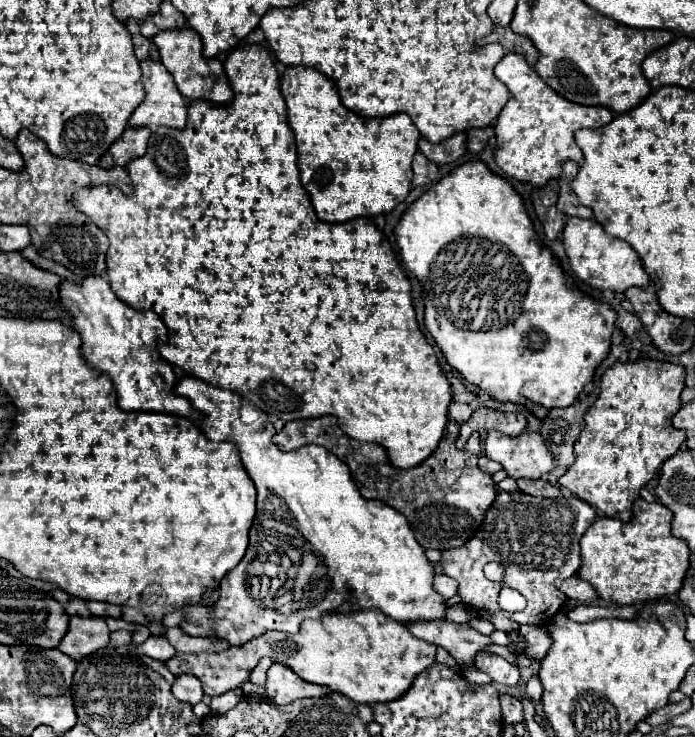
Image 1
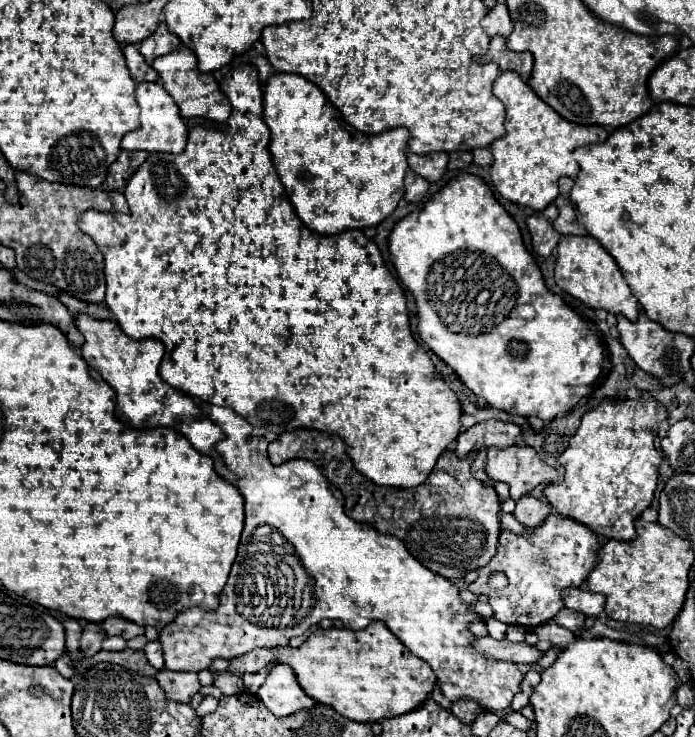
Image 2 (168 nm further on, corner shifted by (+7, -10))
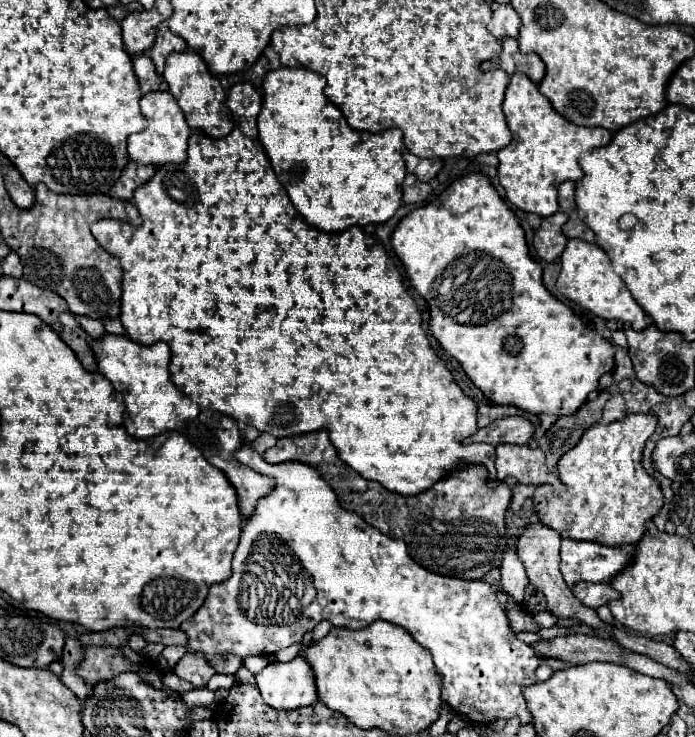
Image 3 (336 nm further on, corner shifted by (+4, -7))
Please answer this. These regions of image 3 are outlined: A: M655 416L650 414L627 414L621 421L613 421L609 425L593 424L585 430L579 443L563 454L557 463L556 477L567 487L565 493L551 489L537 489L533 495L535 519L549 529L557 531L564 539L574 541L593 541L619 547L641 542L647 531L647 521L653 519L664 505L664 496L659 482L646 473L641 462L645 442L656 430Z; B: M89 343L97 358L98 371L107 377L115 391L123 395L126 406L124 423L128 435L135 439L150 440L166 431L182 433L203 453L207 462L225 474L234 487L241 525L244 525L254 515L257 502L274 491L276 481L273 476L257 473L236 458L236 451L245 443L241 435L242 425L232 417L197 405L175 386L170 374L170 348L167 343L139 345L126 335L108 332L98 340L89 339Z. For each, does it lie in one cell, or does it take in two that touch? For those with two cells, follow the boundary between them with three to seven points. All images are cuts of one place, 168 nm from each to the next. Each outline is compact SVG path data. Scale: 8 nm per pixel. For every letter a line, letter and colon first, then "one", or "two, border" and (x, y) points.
A: one
B: one

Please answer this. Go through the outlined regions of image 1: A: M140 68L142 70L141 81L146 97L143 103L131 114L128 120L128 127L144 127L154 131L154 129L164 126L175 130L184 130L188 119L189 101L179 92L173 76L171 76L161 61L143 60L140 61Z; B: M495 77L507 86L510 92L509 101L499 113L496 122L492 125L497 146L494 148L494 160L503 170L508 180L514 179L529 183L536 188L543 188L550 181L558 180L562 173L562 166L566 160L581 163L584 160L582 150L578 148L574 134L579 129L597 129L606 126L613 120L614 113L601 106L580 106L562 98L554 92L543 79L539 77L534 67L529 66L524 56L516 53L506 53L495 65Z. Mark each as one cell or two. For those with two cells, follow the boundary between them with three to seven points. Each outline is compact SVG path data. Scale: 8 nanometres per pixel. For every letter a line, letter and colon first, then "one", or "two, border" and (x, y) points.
A: one
B: one

